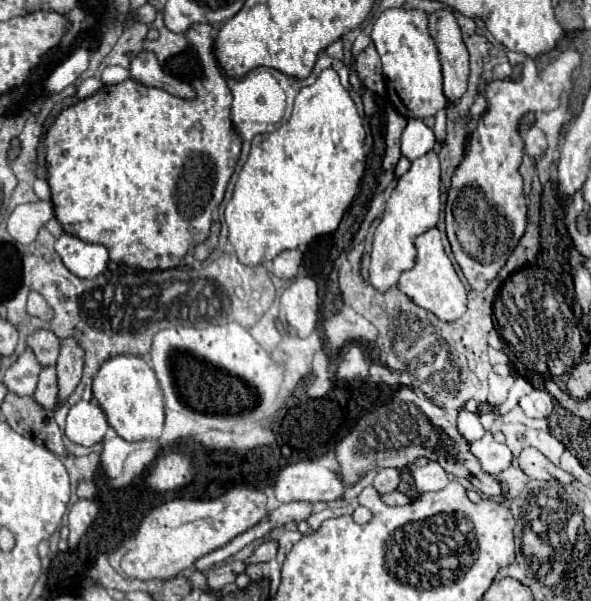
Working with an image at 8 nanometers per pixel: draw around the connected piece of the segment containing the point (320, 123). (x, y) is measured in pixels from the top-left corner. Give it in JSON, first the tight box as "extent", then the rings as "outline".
{"extent":[225,69,365,265],"outline":[[[325,69],[313,85],[299,91],[293,115],[285,125],[273,133],[257,135],[251,141],[251,153],[237,177],[233,199],[225,207],[229,243],[237,259],[243,265],[259,265],[273,261],[285,249],[298,249],[304,254],[315,237],[335,231],[363,177],[363,139],[365,129],[349,91],[341,87],[339,75],[333,69]]]}

